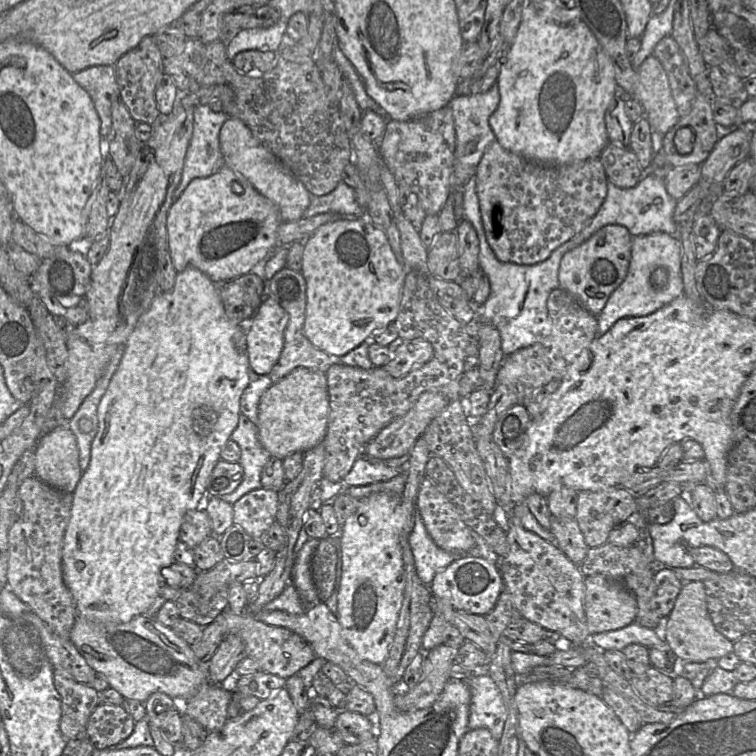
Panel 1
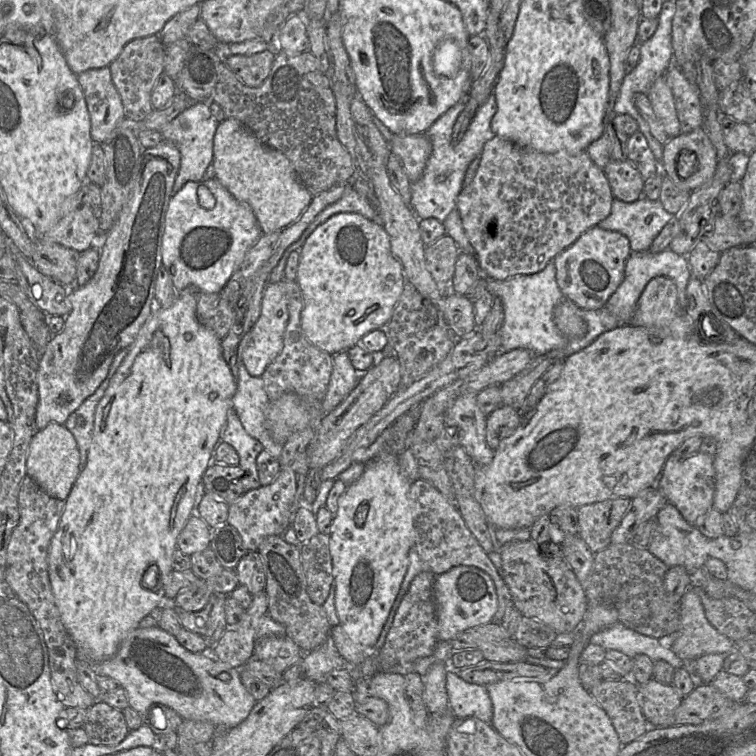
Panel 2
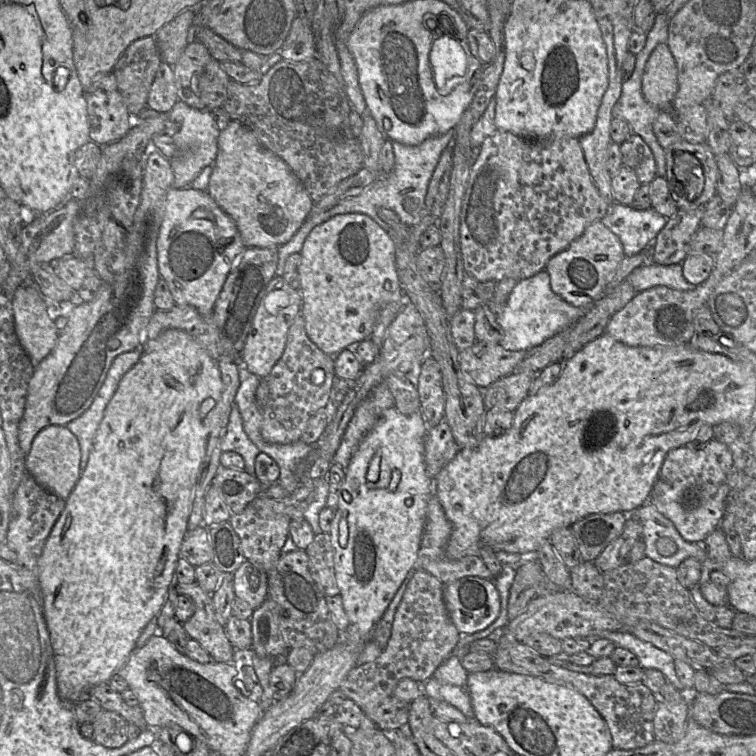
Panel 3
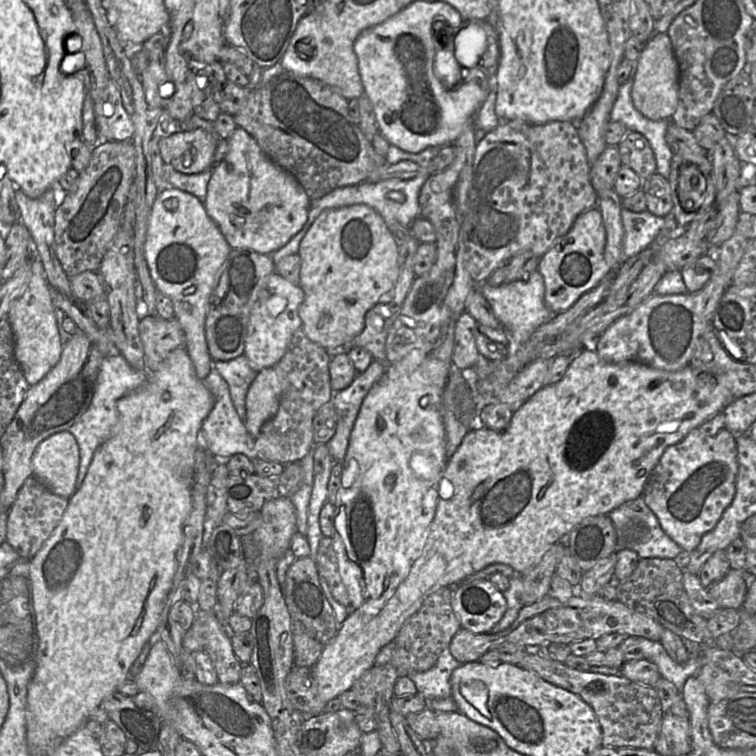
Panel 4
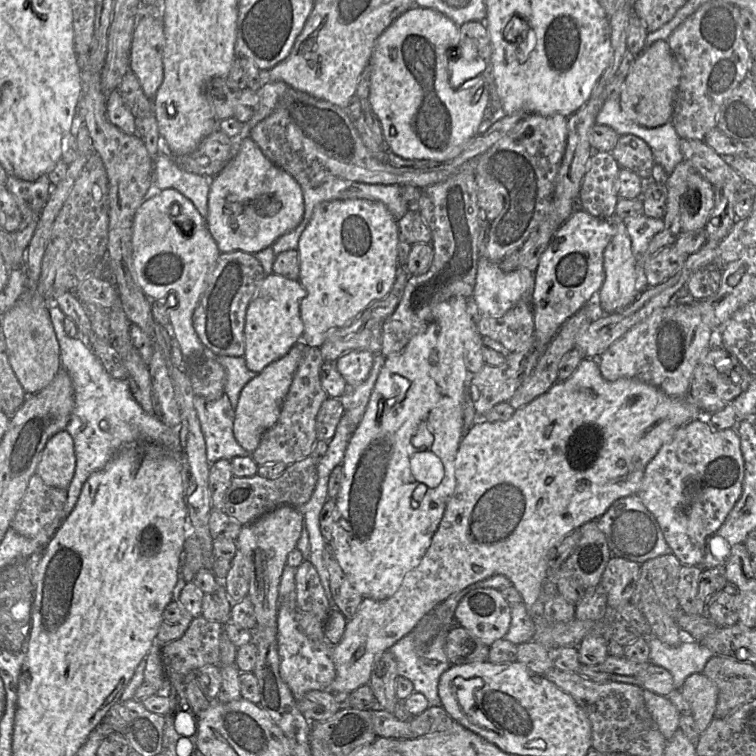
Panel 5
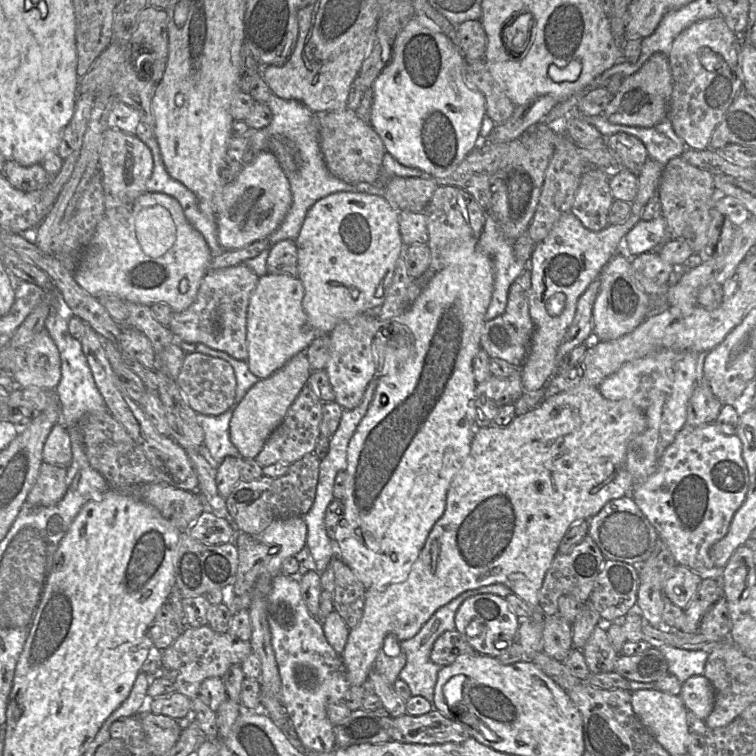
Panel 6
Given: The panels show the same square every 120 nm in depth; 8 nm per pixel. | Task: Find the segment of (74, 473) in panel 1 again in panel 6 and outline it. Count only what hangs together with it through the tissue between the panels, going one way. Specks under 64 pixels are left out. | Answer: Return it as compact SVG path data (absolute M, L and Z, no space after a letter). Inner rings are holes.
M56 424L49 433L43 446L42 460L66 470L69 467L72 461L71 440L63 424Z

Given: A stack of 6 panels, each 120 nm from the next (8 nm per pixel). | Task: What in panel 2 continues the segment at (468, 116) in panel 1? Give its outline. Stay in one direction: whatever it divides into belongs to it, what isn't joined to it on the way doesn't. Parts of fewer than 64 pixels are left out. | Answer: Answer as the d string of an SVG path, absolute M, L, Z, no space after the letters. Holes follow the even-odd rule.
M491 94L477 109L462 139L457 144L452 143L453 127L465 104L466 98L462 98L425 132L432 144L432 152L422 177L411 184L410 208L420 220L435 218L443 222L456 208L457 197L464 188L463 182L470 163L480 157L484 145L495 136L491 130L491 120L497 111L497 105L494 94Z

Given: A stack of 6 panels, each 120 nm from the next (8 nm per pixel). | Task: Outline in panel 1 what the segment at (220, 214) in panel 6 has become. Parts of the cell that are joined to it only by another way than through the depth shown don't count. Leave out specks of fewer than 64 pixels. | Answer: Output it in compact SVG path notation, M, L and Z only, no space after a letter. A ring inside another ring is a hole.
M228 118L219 132L219 143L224 164L244 176L263 196L278 208L282 222L292 222L303 217L312 195L303 183L252 134L237 118Z

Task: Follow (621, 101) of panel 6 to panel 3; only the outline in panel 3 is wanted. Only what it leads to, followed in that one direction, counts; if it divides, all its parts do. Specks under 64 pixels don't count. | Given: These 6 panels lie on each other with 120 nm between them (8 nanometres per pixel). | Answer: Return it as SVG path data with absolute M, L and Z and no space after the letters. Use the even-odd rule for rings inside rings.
M667 43L658 44L649 56L642 77L642 94L660 111L671 111L678 91L678 68Z

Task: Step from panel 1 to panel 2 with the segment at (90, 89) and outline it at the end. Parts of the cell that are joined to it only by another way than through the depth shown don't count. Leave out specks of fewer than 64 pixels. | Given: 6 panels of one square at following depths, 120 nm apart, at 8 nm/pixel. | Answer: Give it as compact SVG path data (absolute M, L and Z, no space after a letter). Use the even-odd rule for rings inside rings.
M109 66L89 69L77 75L82 88L91 120L91 138L95 144L104 143L110 135L123 122L125 117L121 97L112 81Z

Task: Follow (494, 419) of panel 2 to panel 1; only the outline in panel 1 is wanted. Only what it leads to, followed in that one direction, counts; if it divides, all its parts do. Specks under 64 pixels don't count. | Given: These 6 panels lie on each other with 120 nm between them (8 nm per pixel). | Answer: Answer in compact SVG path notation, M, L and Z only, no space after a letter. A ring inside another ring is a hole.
M522 404L510 407L499 417L492 438L507 459L522 446L530 420L531 417Z

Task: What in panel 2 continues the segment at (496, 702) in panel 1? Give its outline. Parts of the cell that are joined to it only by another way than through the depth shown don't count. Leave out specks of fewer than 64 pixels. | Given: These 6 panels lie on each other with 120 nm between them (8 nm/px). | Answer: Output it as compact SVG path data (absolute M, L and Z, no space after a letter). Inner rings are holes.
M454 669L446 676L449 707L456 718L474 717L491 724L493 704L486 686L463 680Z

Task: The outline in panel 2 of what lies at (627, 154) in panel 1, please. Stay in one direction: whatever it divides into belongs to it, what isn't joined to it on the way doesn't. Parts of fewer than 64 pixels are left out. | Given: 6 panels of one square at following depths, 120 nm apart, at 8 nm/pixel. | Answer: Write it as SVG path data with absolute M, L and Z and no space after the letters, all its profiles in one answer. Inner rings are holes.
M610 159L603 171L614 198L631 203L642 197L645 180L629 160Z

